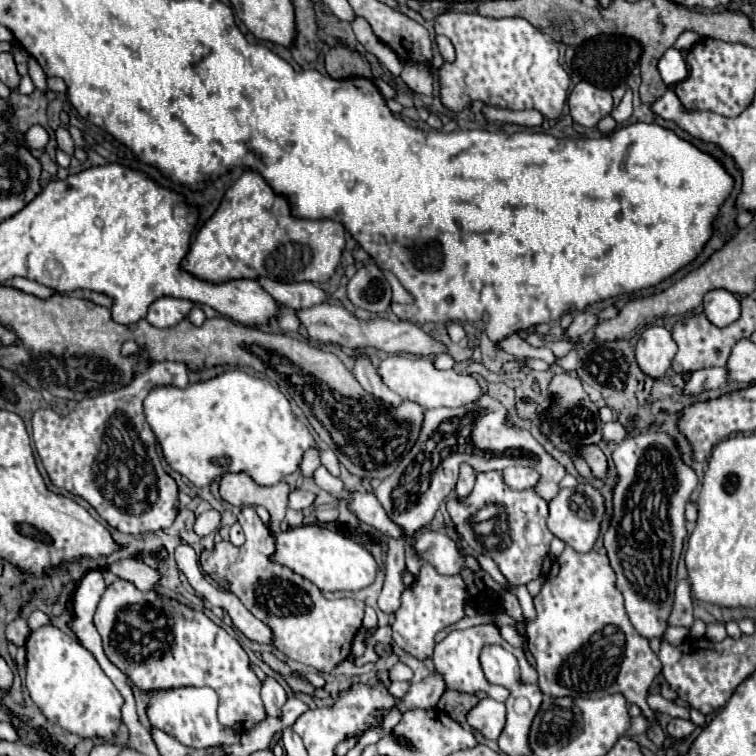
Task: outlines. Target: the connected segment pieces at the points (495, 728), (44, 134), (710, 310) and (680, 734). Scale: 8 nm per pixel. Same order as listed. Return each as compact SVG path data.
M493 698L479 700L479 704L467 714L467 724L479 730L485 738L497 740L505 726L505 704Z
M33 126L31 130L27 130L25 134L25 142L29 144L29 148L35 148L35 150L43 150L49 142L49 132L43 128L43 126Z
M711 290L705 294L703 312L711 324L723 328L723 326L729 326L735 320L739 320L741 304L739 304L737 296L727 290Z
M673 718L667 726L667 732L673 736L673 738L685 738L693 732L695 724L691 720L681 720L681 718Z

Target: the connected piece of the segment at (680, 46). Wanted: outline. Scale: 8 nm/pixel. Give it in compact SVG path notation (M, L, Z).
M683 32L683 34L677 38L675 48L677 48L679 52L687 52L693 44L697 44L697 42L699 42L699 38L701 38L701 36L697 36L695 32Z

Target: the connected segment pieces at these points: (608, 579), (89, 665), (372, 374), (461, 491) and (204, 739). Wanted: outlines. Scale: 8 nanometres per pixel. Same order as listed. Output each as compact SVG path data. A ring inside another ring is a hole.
M565 546L563 554L553 562L547 582L541 592L533 598L537 616L525 622L527 650L535 658L535 668L539 674L539 688L545 696L571 696L571 698L603 698L615 692L621 692L629 702L641 706L645 714L651 714L645 698L657 674L661 672L661 662L657 654L649 648L645 640L631 624L623 596L615 586L615 572L609 566L609 558L597 554L595 550L579 554L573 548Z
M41 626L27 638L27 690L45 718L79 738L113 740L121 724L123 696L91 652L55 626Z
M357 360L353 374L355 374L357 382L363 386L363 390L367 390L371 396L379 398L381 402L385 402L385 404L389 404L389 406L393 406L393 408L397 408L397 406L403 404L403 398L397 396L395 392L391 392L391 390L383 384L383 380L381 380L381 378L377 376L377 372L375 372L375 366L373 366L369 360Z
M463 464L461 466L461 476L459 476L459 482L457 482L457 496L461 498L461 500L465 500L465 496L469 496L469 492L473 490L473 484L475 484L475 476L473 476L473 470L467 466L467 464Z
M175 688L175 690L159 690L145 694L149 704L149 720L161 732L173 736L177 742L189 748L213 748L213 746L231 746L239 742L239 734L233 728L225 728L217 720L217 704L219 696L213 688Z

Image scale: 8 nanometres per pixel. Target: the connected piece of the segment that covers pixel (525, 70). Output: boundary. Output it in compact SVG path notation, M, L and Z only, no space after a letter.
M445 12L437 18L437 34L447 36L455 46L455 62L443 62L437 70L439 78L439 98L443 106L451 112L465 110L473 100L481 100L487 106L509 108L509 110L539 110L547 118L559 118L567 100L567 90L571 84L569 74L559 64L559 50L553 40L549 40L541 30L523 18L485 18L479 14L459 14Z

